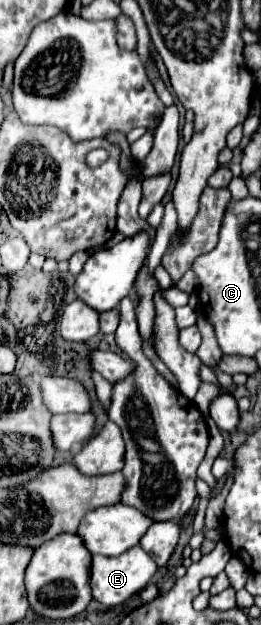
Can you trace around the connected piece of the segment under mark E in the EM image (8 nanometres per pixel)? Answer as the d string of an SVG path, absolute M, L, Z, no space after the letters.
M140 545L128 549L124 555L118 555L118 557L94 555L92 557L92 597L108 607L122 605L148 585L156 569L158 569L156 563L148 557L148 553Z

